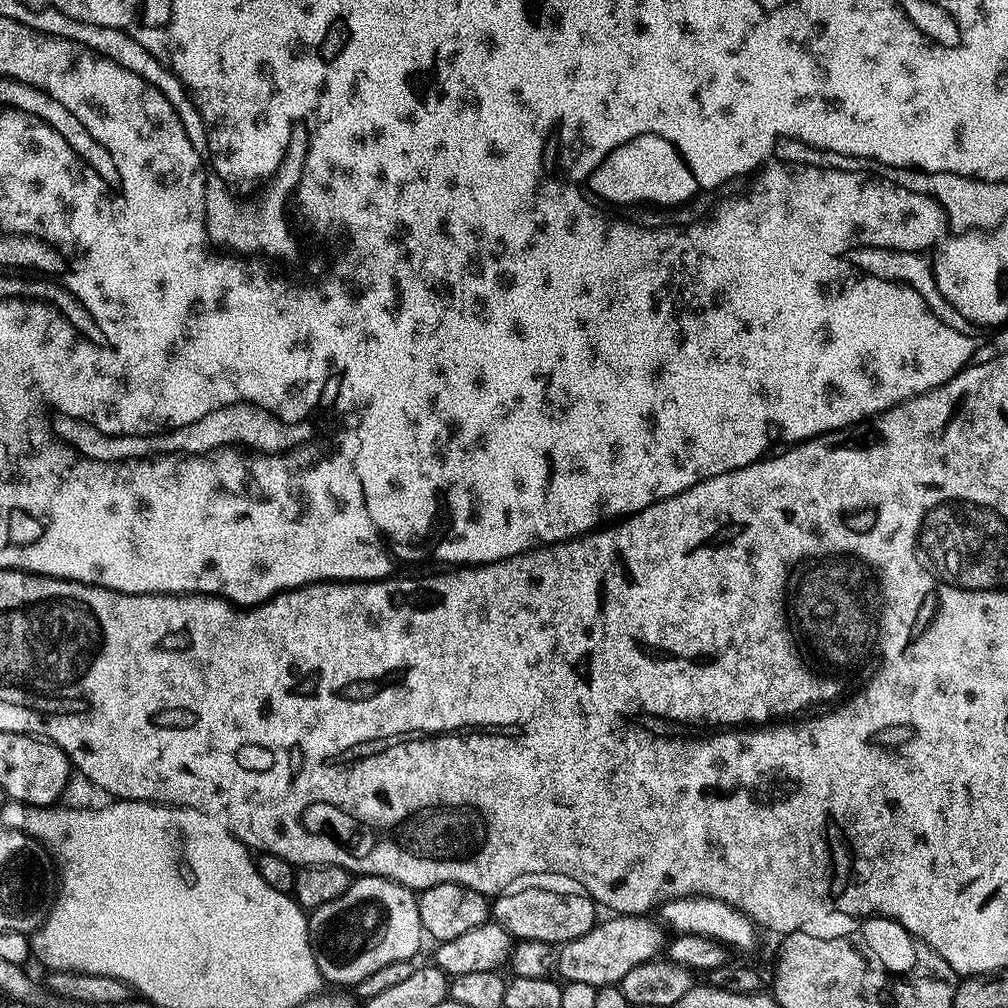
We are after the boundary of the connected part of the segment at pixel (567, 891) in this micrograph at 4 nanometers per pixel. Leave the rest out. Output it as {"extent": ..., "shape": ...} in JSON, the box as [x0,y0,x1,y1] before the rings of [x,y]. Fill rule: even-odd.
{"extent":[491,874,598,946],"shape":[[[522,874],[503,885],[491,901],[495,923],[502,925],[516,940],[537,940],[549,946],[586,934],[598,923],[598,905],[586,889],[566,874]],[[497,899],[497,900],[496,900]]]}

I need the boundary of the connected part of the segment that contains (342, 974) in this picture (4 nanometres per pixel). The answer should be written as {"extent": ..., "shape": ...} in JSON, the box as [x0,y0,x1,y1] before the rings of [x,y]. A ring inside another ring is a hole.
{"extent":[308,876,420,986],"shape":[[[360,876],[349,883],[348,888],[334,902],[311,909],[308,916],[308,937],[318,962],[318,970],[325,981],[332,984],[355,986],[359,980],[390,966],[390,962],[412,960],[420,948],[420,915],[416,901],[417,893],[395,880],[385,880],[382,876]]]}

